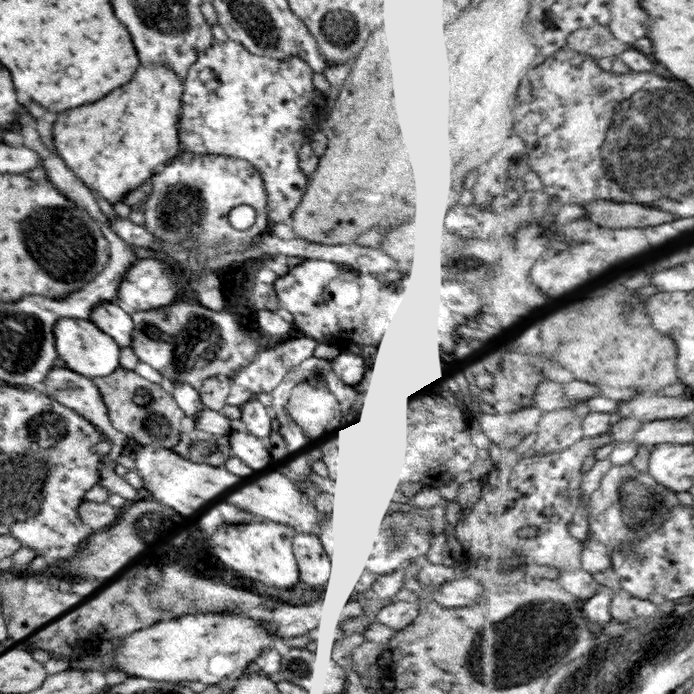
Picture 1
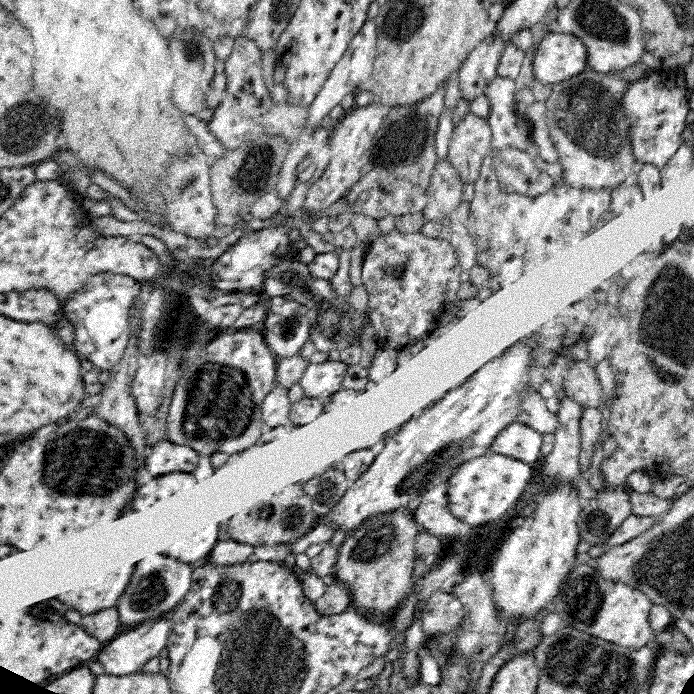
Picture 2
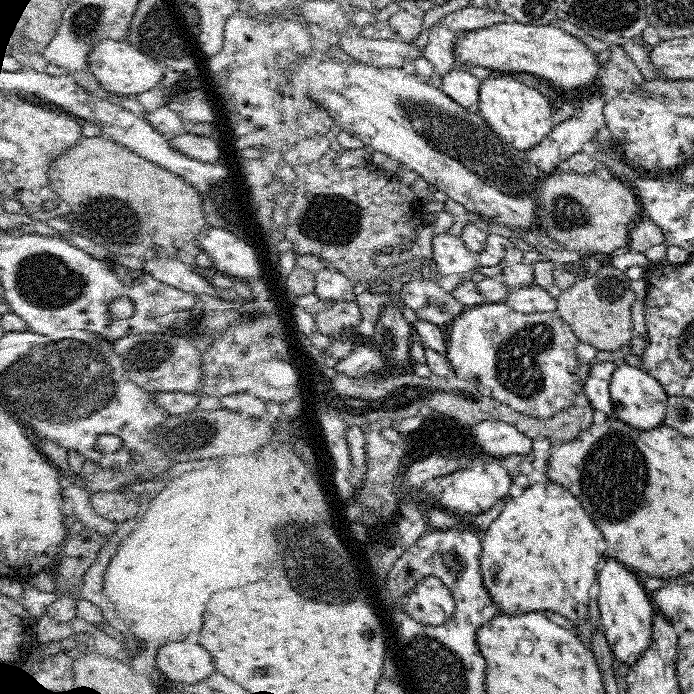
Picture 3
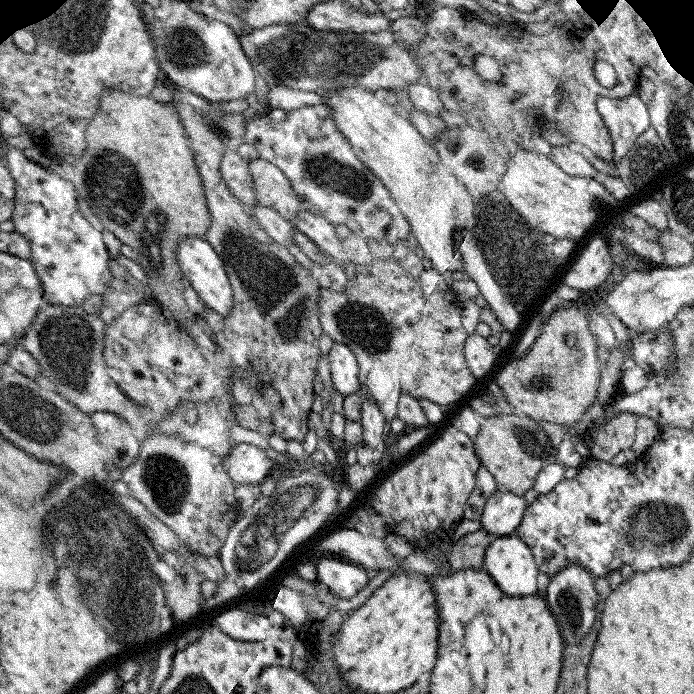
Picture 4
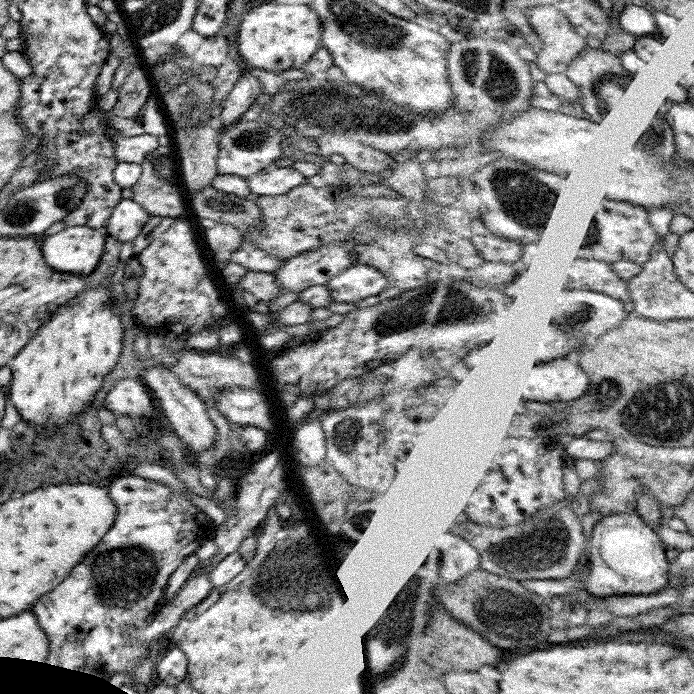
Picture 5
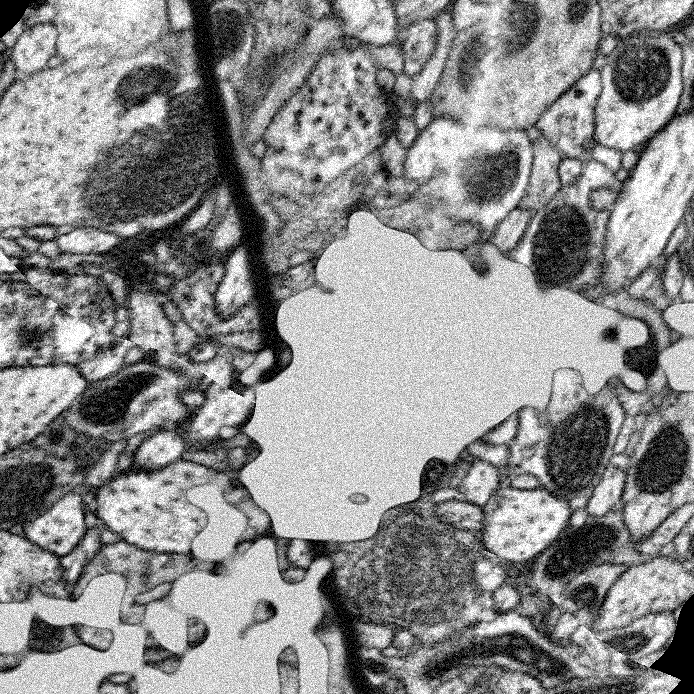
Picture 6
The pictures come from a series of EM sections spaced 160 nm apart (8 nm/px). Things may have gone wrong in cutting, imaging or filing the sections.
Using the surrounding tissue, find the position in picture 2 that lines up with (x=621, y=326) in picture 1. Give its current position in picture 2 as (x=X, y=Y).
(x=413, y=36)

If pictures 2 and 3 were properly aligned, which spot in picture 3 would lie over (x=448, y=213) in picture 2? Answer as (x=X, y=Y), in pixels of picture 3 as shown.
(x=268, y=171)

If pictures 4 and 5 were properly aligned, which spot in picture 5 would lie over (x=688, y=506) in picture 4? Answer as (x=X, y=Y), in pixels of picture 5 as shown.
(x=39, y=75)

